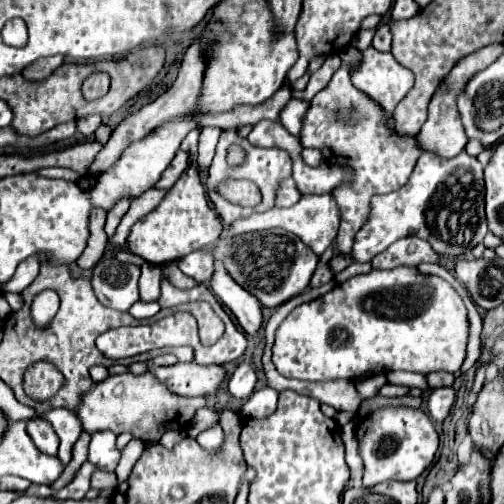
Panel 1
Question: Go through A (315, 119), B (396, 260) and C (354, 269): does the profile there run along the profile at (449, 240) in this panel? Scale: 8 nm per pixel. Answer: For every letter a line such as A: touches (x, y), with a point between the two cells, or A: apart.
A: touches (381, 193)
B: touches (408, 236)
C: touches (362, 262)

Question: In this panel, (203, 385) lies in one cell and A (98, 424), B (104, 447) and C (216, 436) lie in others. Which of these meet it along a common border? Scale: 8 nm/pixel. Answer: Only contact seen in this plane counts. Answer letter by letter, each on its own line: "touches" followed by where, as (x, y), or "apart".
A: touches (171, 389)
B: apart
C: apart

